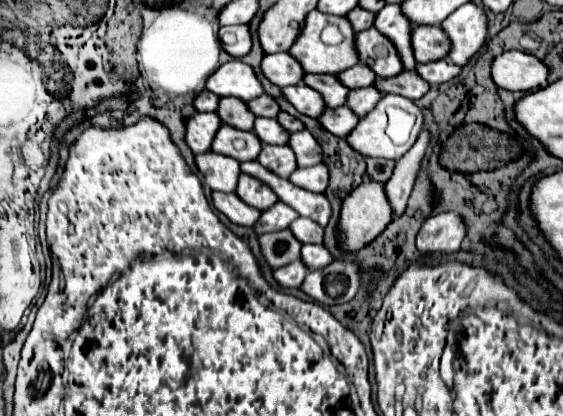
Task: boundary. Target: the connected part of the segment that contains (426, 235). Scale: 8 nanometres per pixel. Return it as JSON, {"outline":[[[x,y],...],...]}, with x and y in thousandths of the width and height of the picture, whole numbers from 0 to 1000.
{"outline":[[[785,510],[753,534],[739,591],[750,606],[810,606],[828,567],[828,534],[813,510]]]}

